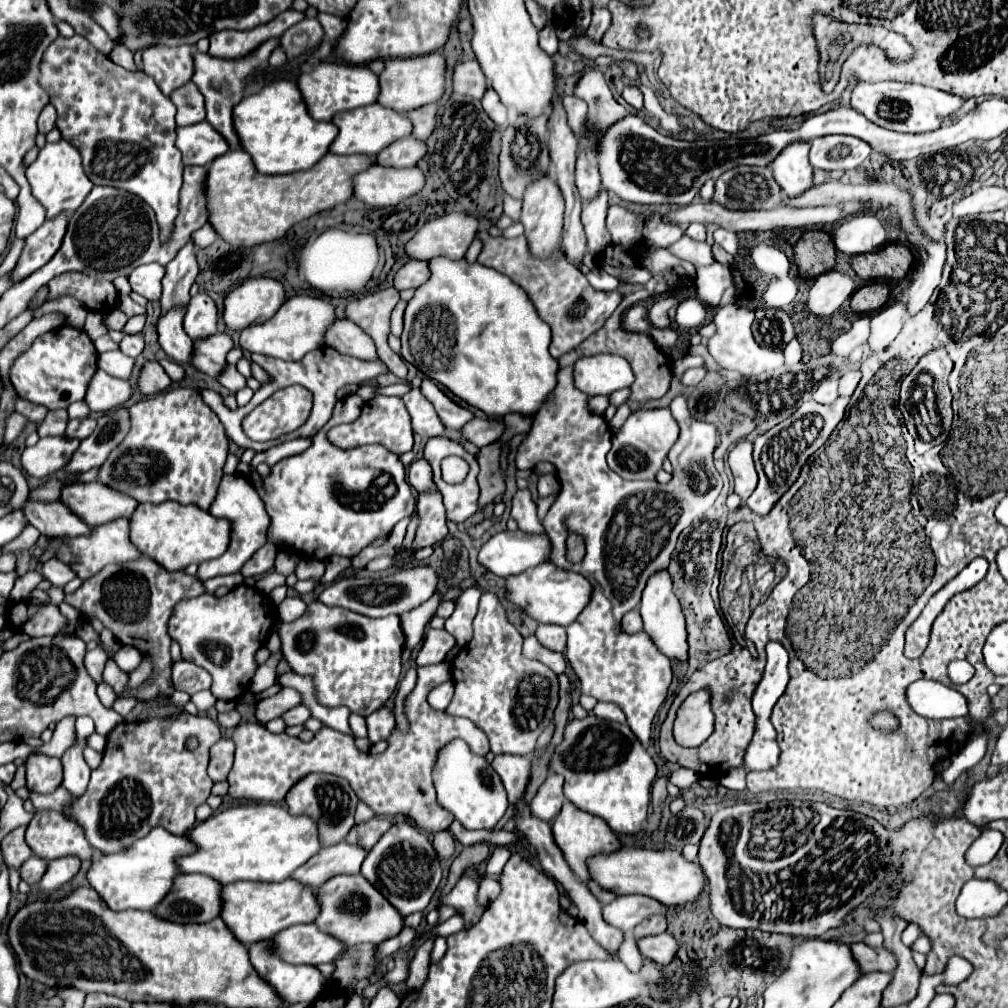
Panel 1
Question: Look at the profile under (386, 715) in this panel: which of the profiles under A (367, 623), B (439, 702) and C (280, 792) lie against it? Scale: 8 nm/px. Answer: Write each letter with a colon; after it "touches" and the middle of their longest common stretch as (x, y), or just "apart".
A: touches (374, 711)
B: apart
C: touches (390, 732)

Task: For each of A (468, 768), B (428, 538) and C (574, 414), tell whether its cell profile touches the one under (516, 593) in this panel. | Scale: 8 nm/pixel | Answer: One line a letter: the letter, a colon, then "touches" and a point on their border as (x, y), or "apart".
A: apart
B: apart
C: touches (579, 574)

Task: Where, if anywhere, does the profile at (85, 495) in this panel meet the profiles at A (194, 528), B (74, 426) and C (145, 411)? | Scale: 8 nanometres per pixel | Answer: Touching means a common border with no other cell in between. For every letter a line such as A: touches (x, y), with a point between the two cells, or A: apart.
A: touches (133, 511)
B: apart
C: touches (117, 491)

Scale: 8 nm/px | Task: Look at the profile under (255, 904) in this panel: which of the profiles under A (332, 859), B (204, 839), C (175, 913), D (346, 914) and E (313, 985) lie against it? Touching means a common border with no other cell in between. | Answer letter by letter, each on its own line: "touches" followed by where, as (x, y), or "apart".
A: touches (301, 883)
B: touches (256, 881)
C: touches (219, 900)
D: touches (316, 903)
E: touches (257, 942)

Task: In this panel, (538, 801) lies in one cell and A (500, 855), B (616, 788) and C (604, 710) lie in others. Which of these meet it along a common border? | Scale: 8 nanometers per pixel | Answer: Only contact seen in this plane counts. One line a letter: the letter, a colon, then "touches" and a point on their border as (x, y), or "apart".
A: apart
B: touches (563, 781)
C: apart

